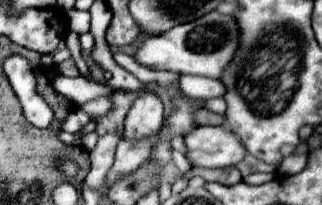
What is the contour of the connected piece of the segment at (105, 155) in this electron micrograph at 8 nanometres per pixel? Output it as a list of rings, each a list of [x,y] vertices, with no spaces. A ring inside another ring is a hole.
[[[107,133],[107,135],[99,137],[95,149],[89,151],[91,169],[89,169],[87,177],[85,177],[85,185],[93,187],[93,189],[103,187],[105,175],[107,175],[109,167],[113,165],[113,157],[115,157],[115,149],[117,149],[119,141],[121,141],[121,137],[115,135],[115,133]]]

